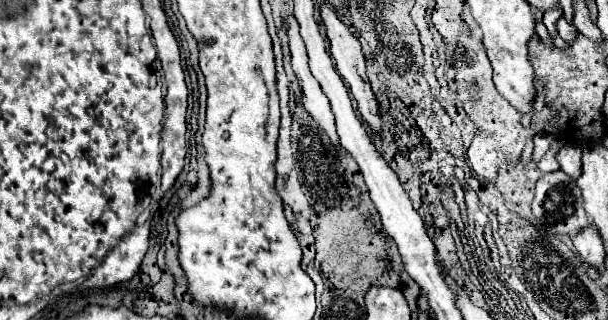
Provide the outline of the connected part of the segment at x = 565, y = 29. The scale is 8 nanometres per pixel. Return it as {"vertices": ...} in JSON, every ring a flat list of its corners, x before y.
{"vertices":[[561,17,561,19,557,21,557,33,559,33,559,37,563,37,563,39,567,39,567,41,573,41,573,39,577,37,575,27,569,25,569,23,565,21,565,17]]}

